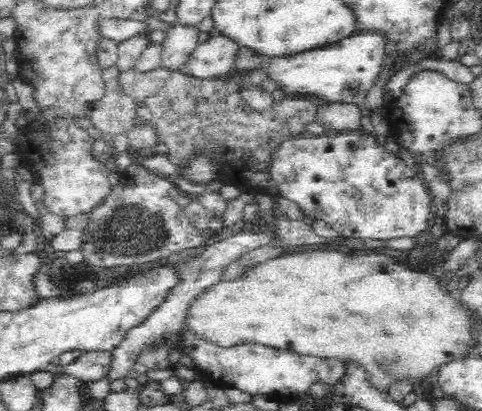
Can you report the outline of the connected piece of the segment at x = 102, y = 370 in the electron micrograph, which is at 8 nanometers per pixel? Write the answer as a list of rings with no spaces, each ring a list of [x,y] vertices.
[[[87,351],[80,354],[71,364],[63,366],[62,372],[84,382],[96,382],[108,378],[112,366],[111,352]]]

